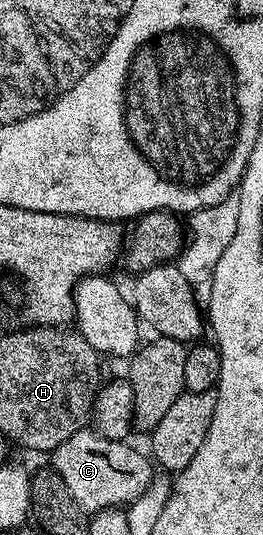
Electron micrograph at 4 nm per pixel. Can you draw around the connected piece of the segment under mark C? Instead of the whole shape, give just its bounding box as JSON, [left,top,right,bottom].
[50,428,153,516]

